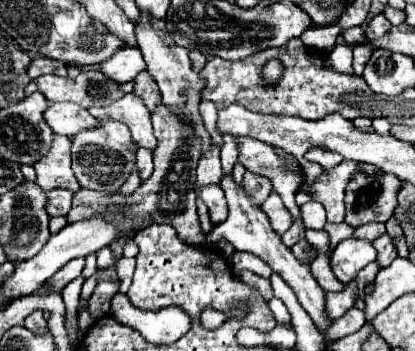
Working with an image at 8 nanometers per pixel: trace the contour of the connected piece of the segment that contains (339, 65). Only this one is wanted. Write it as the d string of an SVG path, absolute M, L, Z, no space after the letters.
M338 44L328 54L330 64L340 74L352 74L352 48L348 44Z

